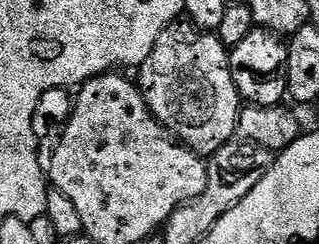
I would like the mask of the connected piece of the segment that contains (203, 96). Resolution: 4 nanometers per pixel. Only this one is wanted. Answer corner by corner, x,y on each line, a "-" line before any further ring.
170,23
136,75
148,109
182,146
209,157
238,135
238,115
244,103
232,81
230,56
217,34
201,31
195,23

